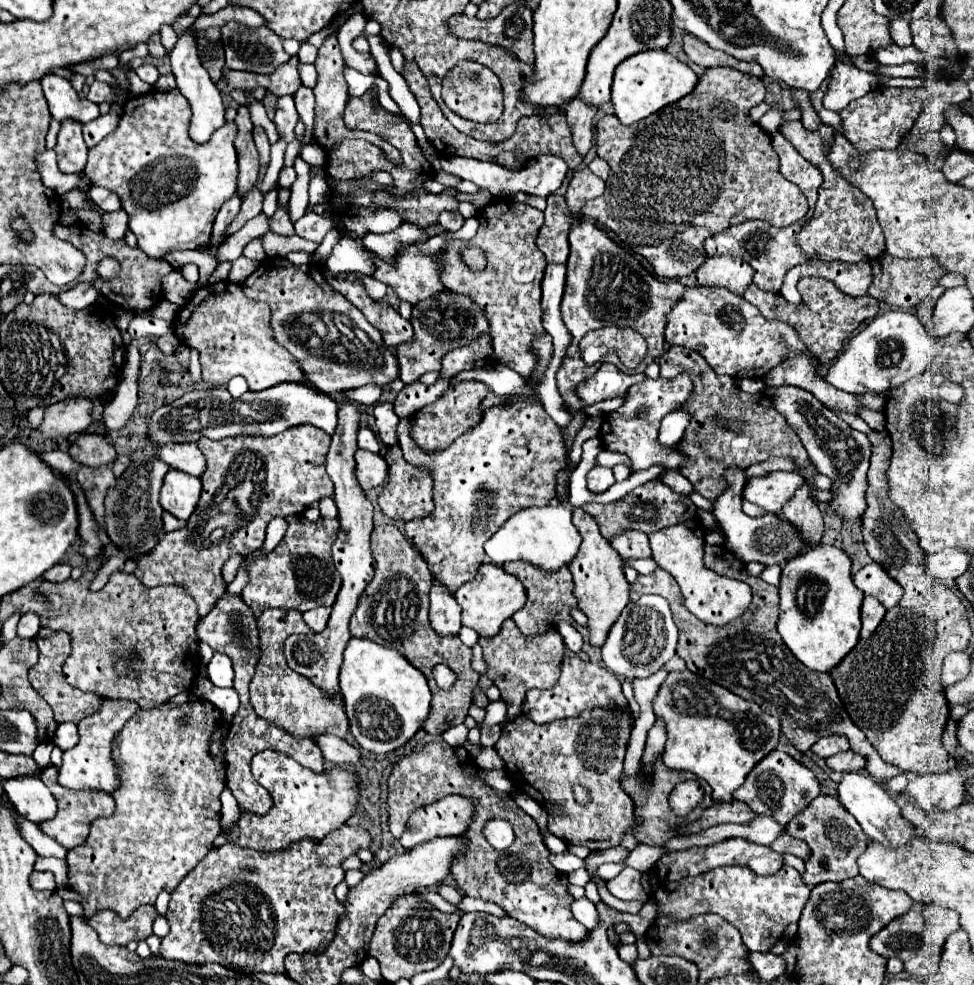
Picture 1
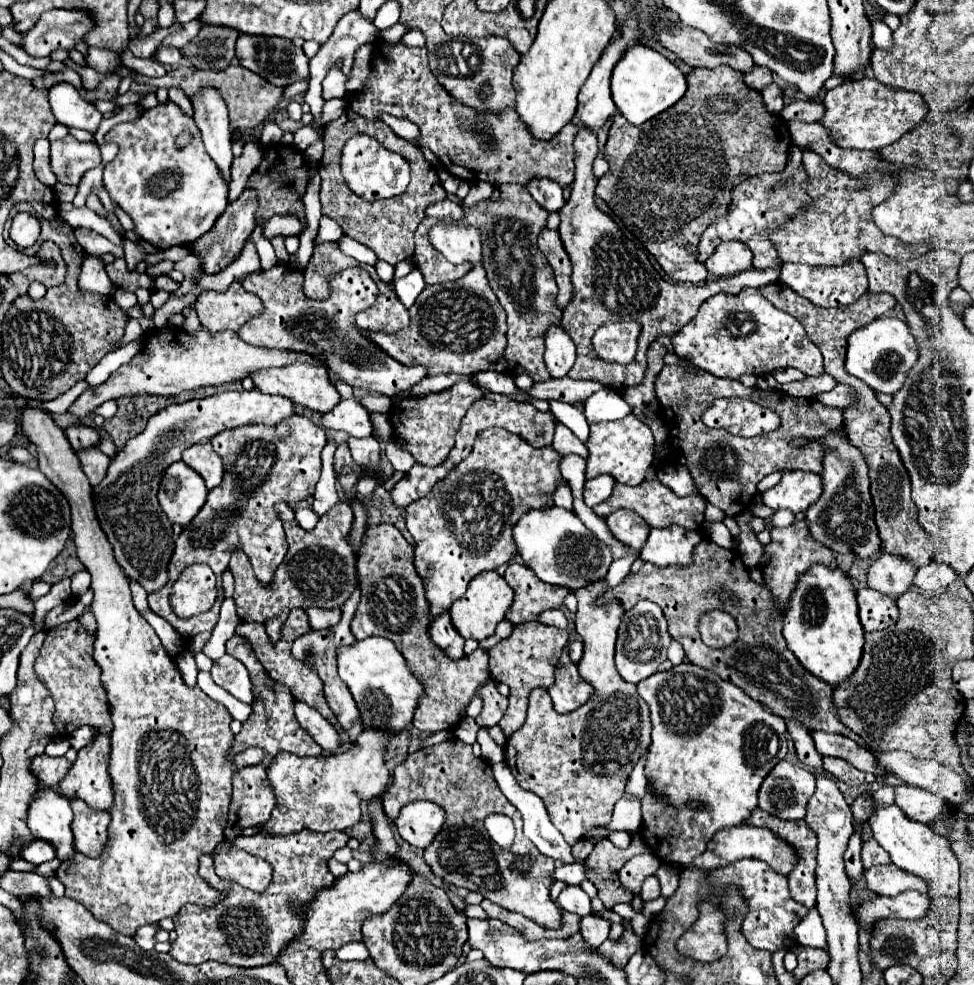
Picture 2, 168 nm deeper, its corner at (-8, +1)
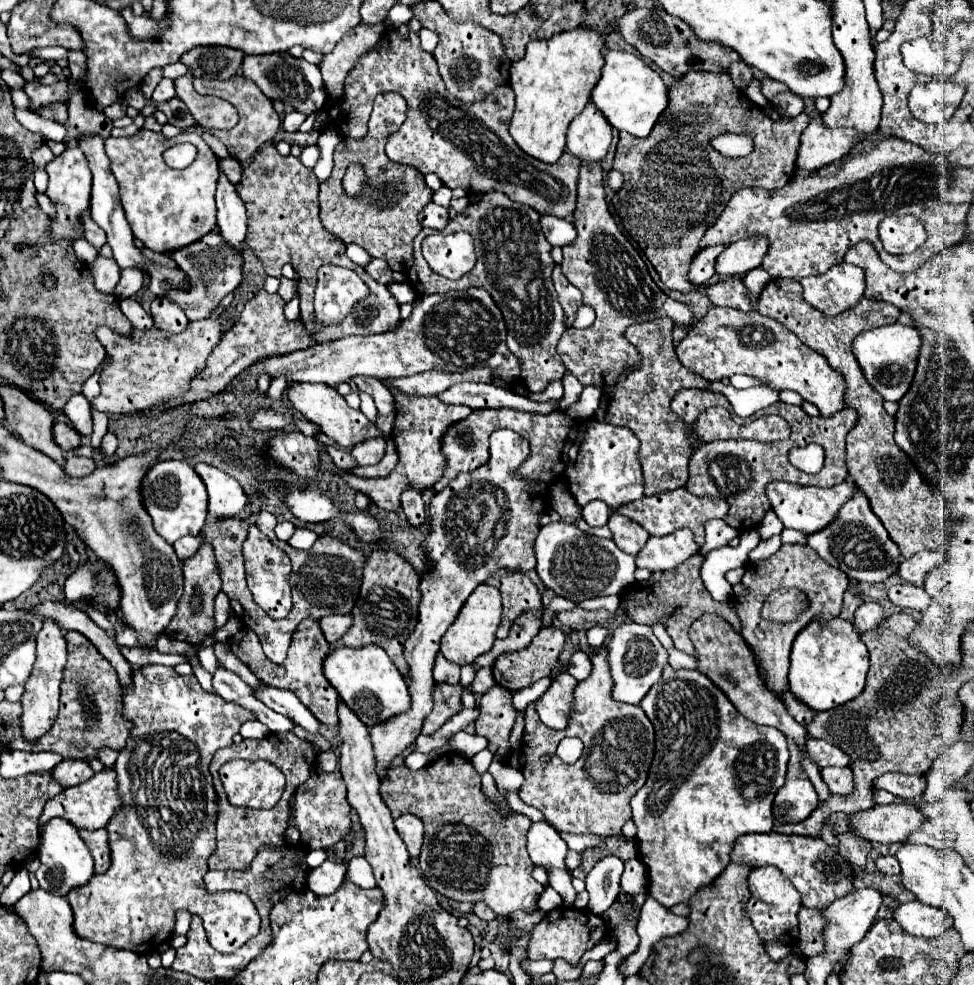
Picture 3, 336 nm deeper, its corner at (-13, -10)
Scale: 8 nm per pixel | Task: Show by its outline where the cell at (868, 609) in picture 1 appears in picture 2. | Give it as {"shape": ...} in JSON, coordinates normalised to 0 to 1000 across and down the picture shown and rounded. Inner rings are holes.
{"shape":[[[883,598],[881,600],[881,624],[885,630],[887,641],[895,643],[901,639],[912,639],[920,632],[922,616],[914,606],[908,606],[901,600],[895,598]]]}

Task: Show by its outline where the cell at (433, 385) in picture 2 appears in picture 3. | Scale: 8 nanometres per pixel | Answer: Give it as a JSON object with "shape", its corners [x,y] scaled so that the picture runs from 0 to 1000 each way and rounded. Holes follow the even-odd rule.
{"shape":[[[475,388],[475,390],[465,390],[457,398],[451,400],[451,404],[457,410],[473,410],[482,412],[484,416],[494,416],[494,414],[535,414],[537,418],[568,418],[572,416],[570,406],[566,408],[547,408],[541,402],[529,400],[523,394],[512,394],[506,390],[494,390],[494,388]]]}

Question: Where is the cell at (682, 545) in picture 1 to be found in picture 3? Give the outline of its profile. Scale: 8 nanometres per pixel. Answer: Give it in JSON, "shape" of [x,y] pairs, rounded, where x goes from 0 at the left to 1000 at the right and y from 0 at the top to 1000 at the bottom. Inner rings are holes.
{"shape":[[[699,536],[681,546],[666,546],[662,556],[654,562],[654,577],[664,577],[666,581],[687,579],[705,569],[716,560],[716,552],[711,548],[711,540],[707,536]]]}

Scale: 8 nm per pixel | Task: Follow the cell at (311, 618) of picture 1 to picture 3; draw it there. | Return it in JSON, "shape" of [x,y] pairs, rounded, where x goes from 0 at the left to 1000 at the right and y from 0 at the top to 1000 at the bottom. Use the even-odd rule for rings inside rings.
{"shape":[[[360,623],[330,627],[330,638],[332,638],[338,654],[346,654],[352,648],[352,644],[360,638],[360,634],[362,634],[362,625]]]}

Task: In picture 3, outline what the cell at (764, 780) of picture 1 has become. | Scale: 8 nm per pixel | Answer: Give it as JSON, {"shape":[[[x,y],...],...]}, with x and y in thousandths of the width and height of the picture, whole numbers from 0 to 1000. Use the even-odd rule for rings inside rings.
{"shape":[[[829,790],[808,792],[796,808],[794,826],[796,832],[802,837],[822,835],[839,820],[839,816],[841,816],[839,804]]]}

